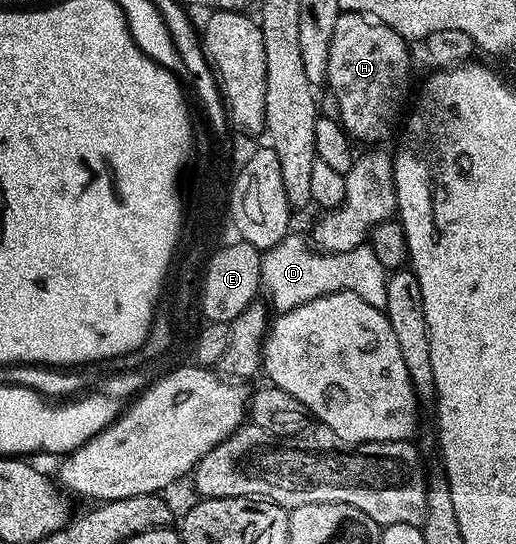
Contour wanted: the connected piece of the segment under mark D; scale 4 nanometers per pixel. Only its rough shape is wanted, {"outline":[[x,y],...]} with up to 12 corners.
{"outline":[[290,234],[261,257],[274,313],[329,292],[385,309],[372,248],[314,250]]}

